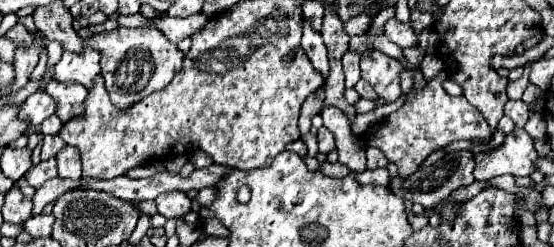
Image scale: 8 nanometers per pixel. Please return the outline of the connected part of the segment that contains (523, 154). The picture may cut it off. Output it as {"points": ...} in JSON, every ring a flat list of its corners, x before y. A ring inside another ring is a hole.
{"points":[[514,128,504,144,494,152,480,152,474,156,474,180,488,182,496,176,530,176,534,172,534,160,538,158,534,150,534,140,522,130]]}

